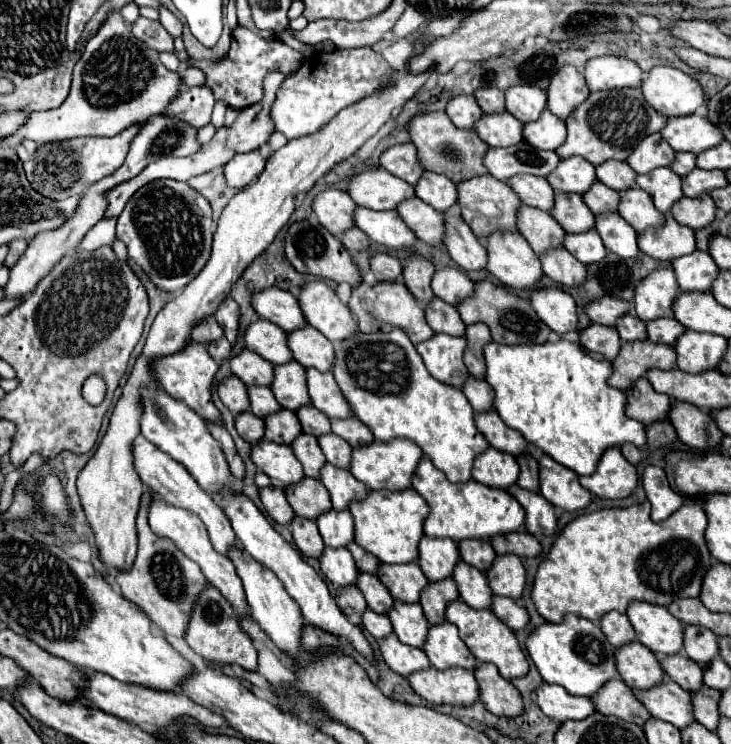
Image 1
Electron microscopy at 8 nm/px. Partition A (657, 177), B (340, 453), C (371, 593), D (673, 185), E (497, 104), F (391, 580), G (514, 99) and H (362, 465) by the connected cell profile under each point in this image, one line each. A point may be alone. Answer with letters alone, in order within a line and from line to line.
A D
B
C
E
F
G
H

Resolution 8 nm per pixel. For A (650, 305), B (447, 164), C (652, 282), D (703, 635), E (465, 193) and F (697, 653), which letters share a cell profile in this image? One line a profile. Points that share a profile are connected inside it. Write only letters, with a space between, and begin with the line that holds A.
A C
B
D F
E

